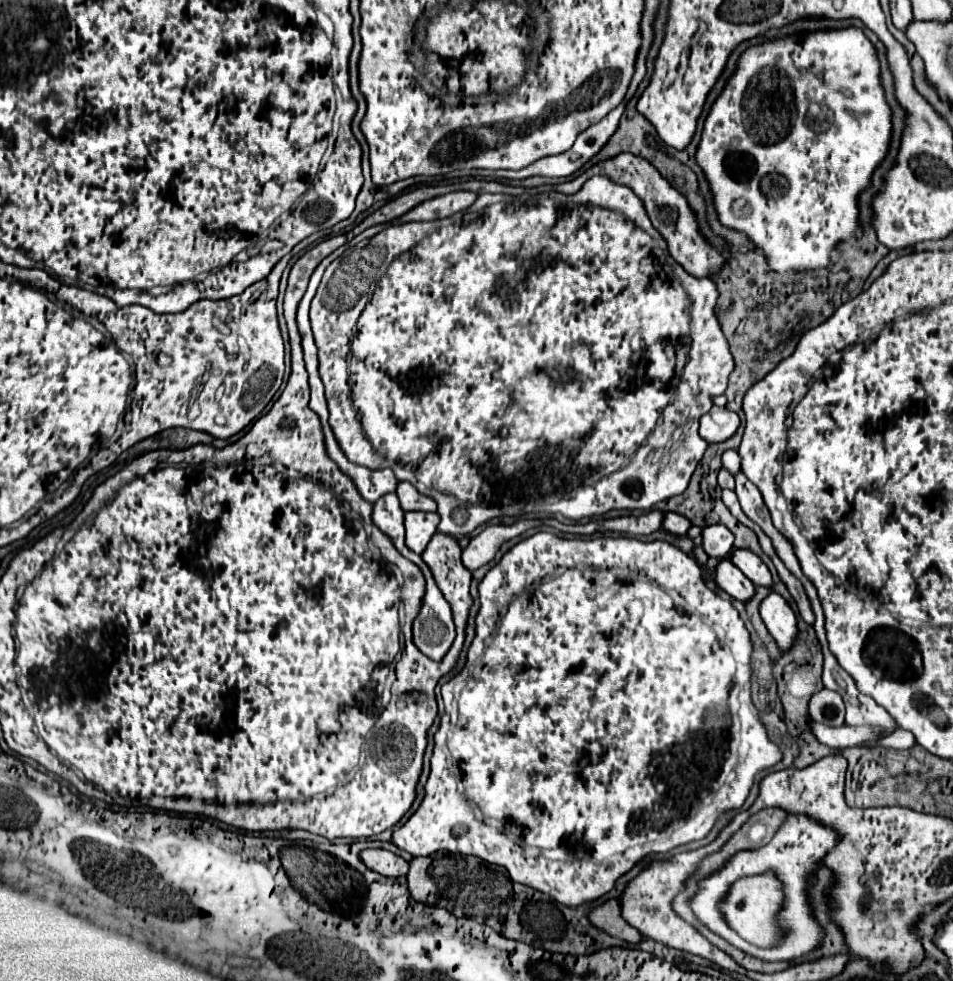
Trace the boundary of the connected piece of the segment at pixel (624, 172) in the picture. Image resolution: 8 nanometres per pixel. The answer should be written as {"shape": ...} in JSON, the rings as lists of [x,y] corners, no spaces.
{"shape":[[[620,153],[612,159],[604,159],[600,163],[596,163],[594,167],[590,167],[588,171],[584,171],[580,177],[576,177],[571,181],[558,183],[554,189],[560,193],[576,193],[582,183],[592,177],[592,175],[606,175],[608,179],[612,179],[618,185],[628,185],[644,203],[646,213],[654,225],[654,229],[664,237],[664,241],[668,243],[668,253],[694,277],[708,277],[710,273],[718,271],[724,263],[724,257],[710,245],[706,243],[706,239],[698,233],[698,225],[694,221],[694,213],[690,213],[690,207],[686,205],[686,197],[682,197],[682,193],[678,193],[674,187],[670,187],[670,183],[658,173],[658,169],[646,161],[644,157],[636,157],[632,153]]]}

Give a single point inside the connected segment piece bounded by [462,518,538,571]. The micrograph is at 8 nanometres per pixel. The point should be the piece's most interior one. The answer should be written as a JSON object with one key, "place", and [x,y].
{"place":[482,549]}

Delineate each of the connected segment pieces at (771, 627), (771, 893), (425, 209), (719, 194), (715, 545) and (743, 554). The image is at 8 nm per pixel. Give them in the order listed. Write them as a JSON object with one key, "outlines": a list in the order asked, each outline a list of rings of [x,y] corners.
{"outlines":[[[[770,593],[760,603],[760,615],[770,635],[776,639],[778,647],[782,651],[790,649],[798,629],[796,629],[794,611],[788,607],[788,603],[778,593]]],[[[772,871],[736,879],[730,885],[724,899],[720,901],[720,911],[726,923],[740,937],[744,937],[756,947],[772,947],[786,935],[786,929],[778,925],[778,911],[782,909],[784,909],[784,883]]],[[[452,191],[440,197],[434,197],[430,201],[422,201],[418,207],[410,209],[402,217],[396,219],[396,223],[408,223],[408,221],[432,221],[450,217],[462,209],[468,209],[478,199],[478,193],[472,191]]],[[[852,25],[852,27],[844,27],[844,29],[814,31],[804,41],[796,41],[794,37],[780,37],[780,39],[770,39],[770,41],[748,47],[738,57],[734,75],[728,77],[724,89],[716,97],[716,101],[704,121],[702,139],[698,143],[694,159],[710,185],[710,193],[714,195],[712,199],[714,199],[714,209],[720,225],[744,233],[748,237],[748,241],[754,245],[754,249],[764,255],[770,271],[800,273],[806,269],[826,269],[832,263],[832,251],[838,247],[838,241],[856,241],[858,239],[858,231],[860,231],[858,195],[872,185],[874,169],[886,159],[890,141],[892,141],[892,111],[886,101],[882,79],[880,79],[878,51],[870,43],[870,39],[864,35],[864,31],[860,27]]],[[[720,523],[716,525],[708,525],[702,529],[702,547],[710,557],[726,557],[732,549],[734,543],[734,535]]],[[[734,549],[732,563],[754,583],[754,585],[772,585],[772,577],[764,561],[750,549]]]]}

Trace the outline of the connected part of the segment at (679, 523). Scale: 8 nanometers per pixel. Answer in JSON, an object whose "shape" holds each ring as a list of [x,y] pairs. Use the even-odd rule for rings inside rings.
{"shape":[[[668,511],[668,513],[664,513],[662,527],[664,527],[666,531],[672,531],[672,533],[676,533],[676,535],[686,535],[686,531],[688,531],[688,527],[690,527],[690,521],[688,521],[686,517],[678,515],[678,513],[672,513],[672,511]]]}

